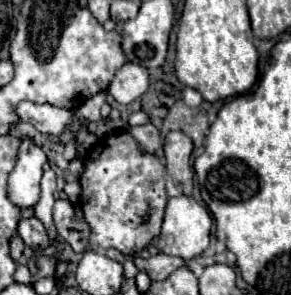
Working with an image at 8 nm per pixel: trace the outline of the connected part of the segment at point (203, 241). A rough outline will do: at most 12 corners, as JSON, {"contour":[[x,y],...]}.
{"contour":[[190,196],[166,204],[158,246],[192,260],[208,248],[212,218]]}

